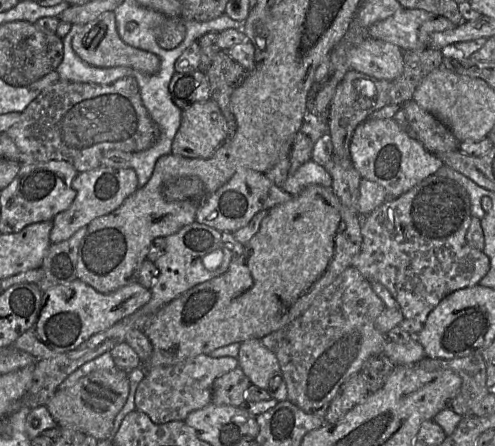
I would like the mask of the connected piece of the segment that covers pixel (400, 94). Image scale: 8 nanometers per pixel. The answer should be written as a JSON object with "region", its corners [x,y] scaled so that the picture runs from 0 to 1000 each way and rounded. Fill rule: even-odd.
{"region":[[[859,108],[814,119],[814,161],[794,179],[758,177],[707,155],[681,191],[663,258],[663,298],[673,323],[673,354],[707,357],[707,318],[719,285],[749,253],[782,235],[812,238],[832,224],[846,186],[869,161],[893,146],[897,123],[891,110]]]}

